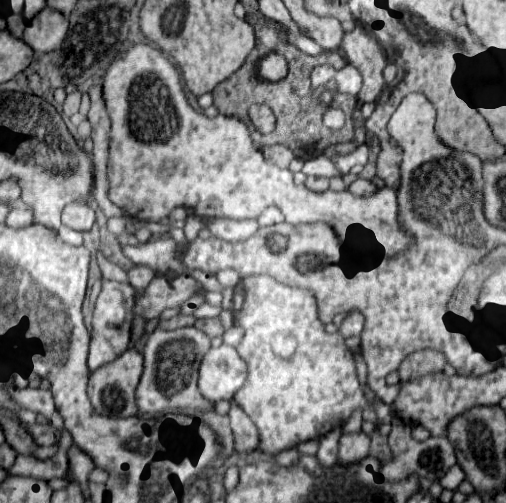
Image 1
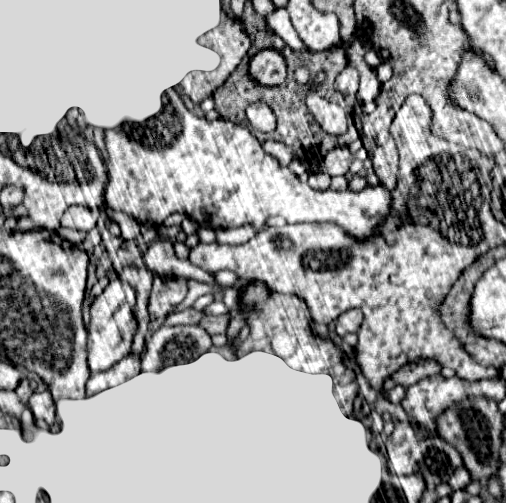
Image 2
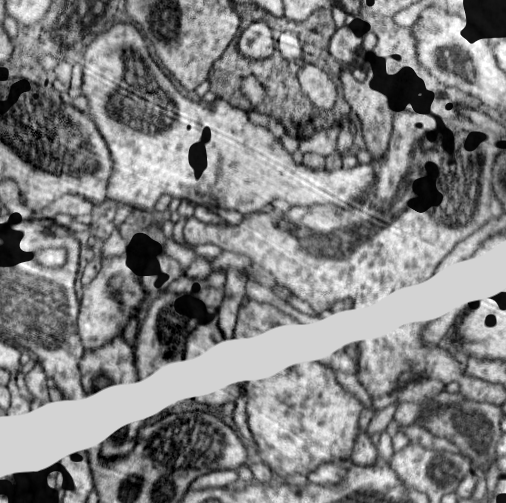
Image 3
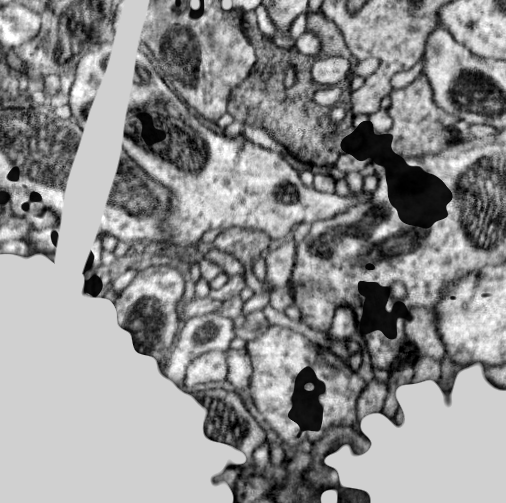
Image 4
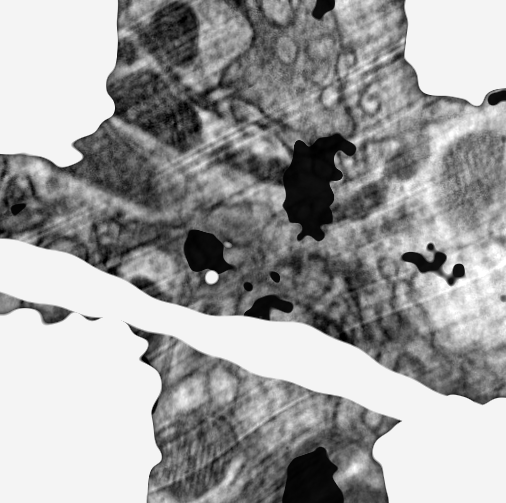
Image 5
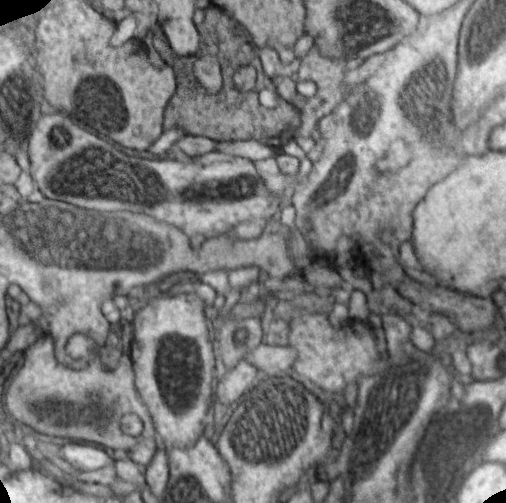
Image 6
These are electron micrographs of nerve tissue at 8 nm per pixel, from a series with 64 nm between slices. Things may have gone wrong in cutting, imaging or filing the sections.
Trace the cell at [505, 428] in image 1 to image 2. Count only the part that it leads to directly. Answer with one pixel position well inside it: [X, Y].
[476, 429]

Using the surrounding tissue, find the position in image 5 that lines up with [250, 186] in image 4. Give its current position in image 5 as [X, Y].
[242, 164]

